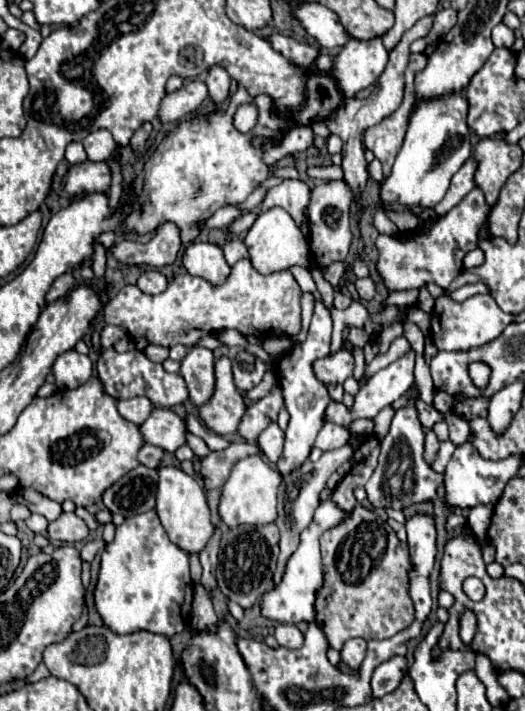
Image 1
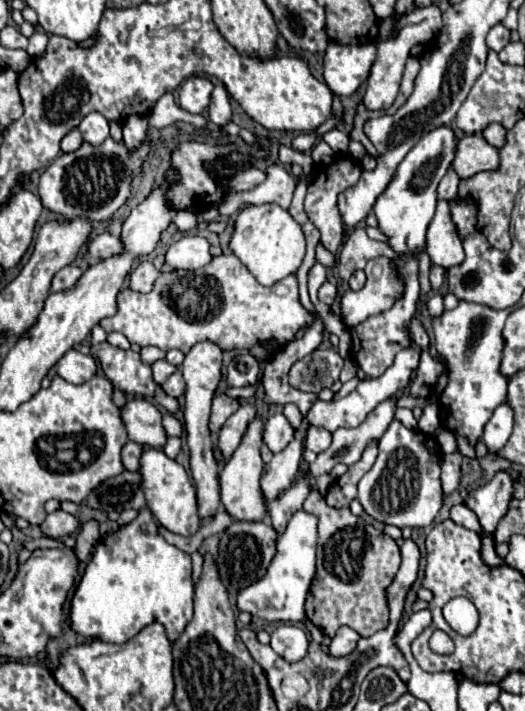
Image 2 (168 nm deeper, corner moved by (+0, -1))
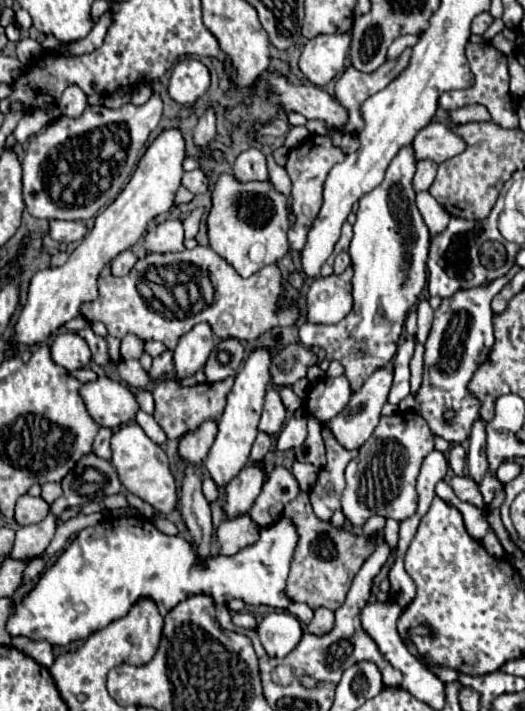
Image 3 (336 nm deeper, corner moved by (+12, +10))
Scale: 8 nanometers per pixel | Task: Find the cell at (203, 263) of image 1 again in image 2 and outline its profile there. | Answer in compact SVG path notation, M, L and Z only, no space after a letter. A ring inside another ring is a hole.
M182 236L166 252L166 264L176 270L198 270L212 260L210 244L202 236Z

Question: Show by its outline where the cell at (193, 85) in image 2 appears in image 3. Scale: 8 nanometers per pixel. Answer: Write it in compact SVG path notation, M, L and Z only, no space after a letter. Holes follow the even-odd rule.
M182 59L170 75L168 93L176 103L192 105L210 85L210 73L198 59Z

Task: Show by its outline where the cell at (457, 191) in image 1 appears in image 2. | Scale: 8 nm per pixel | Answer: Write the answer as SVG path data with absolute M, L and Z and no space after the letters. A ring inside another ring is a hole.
M448 170L436 188L438 200L454 200L458 194L458 182L460 182L460 178L456 176L456 172Z

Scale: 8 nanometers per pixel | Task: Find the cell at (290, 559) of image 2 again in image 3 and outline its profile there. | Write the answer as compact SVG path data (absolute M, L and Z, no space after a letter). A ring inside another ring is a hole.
M110 517L104 523L82 529L70 547L58 557L58 561L40 577L40 583L24 599L20 607L14 607L10 617L22 635L32 639L46 639L52 645L66 645L76 639L87 639L94 631L110 625L114 619L122 619L136 605L140 597L148 597L158 605L160 615L170 613L180 601L196 593L208 593L216 603L228 603L230 599L242 599L248 605L270 605L278 609L288 609L290 599L286 597L286 579L292 563L292 553L296 549L298 533L290 517L280 517L274 525L260 531L260 539L238 551L232 557L212 557L204 569L198 561L194 547L182 537L168 537L160 533L151 520L140 517Z

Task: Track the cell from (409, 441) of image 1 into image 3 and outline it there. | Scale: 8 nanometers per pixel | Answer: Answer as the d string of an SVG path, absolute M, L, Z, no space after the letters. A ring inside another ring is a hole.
M394 413L392 417L380 417L378 427L370 435L370 439L360 447L358 459L352 459L346 467L346 489L342 495L342 511L346 519L350 519L352 525L362 525L372 515L382 515L386 519L396 519L396 521L404 521L412 517L416 513L416 503L418 503L416 477L424 457L432 449L434 449L432 431L426 419L420 417L418 413Z

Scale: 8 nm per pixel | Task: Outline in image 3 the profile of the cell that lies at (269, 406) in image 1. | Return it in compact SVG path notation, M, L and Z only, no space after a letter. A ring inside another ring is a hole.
M204 421L204 425L196 427L192 433L186 433L178 447L182 461L190 465L202 465L214 439L216 439L216 421Z

